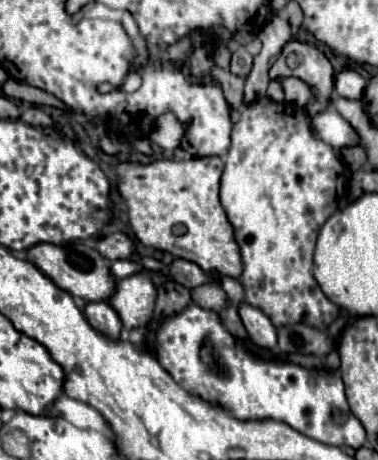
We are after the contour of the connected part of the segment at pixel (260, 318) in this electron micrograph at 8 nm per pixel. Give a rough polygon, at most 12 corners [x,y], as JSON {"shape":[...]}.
{"shape":[[238,307],[250,339],[258,347],[276,345],[276,327],[262,309]]}

